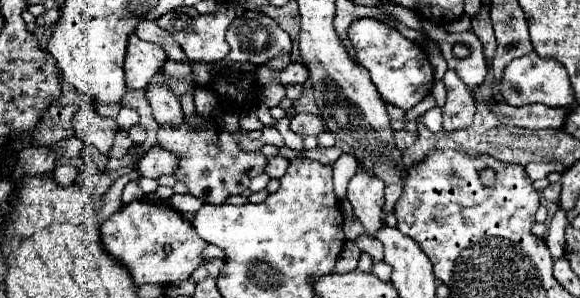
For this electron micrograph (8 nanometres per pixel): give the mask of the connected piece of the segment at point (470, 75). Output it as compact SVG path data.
M423 20L425 30L439 42L441 54L447 62L447 68L453 70L467 86L481 86L487 76L487 64L483 56L483 46L473 32L449 34L441 26L431 26Z

